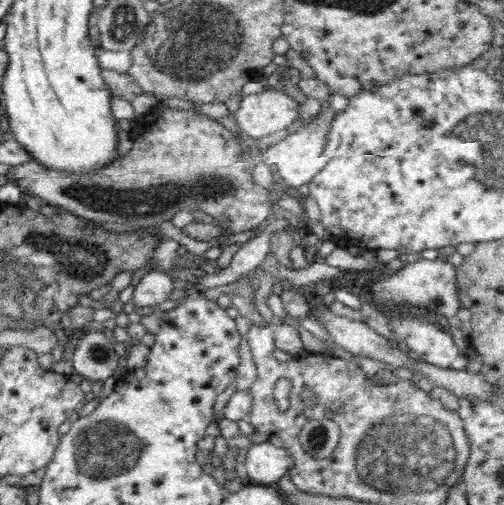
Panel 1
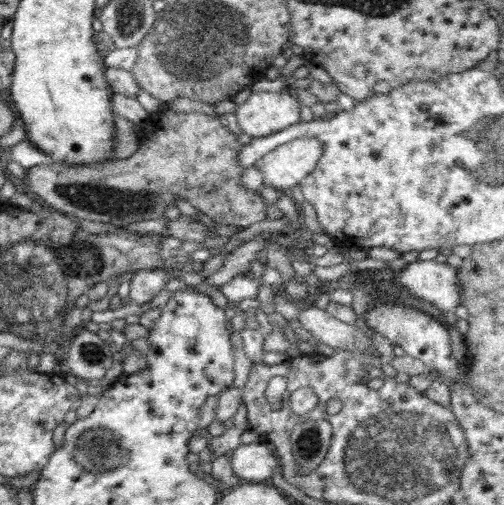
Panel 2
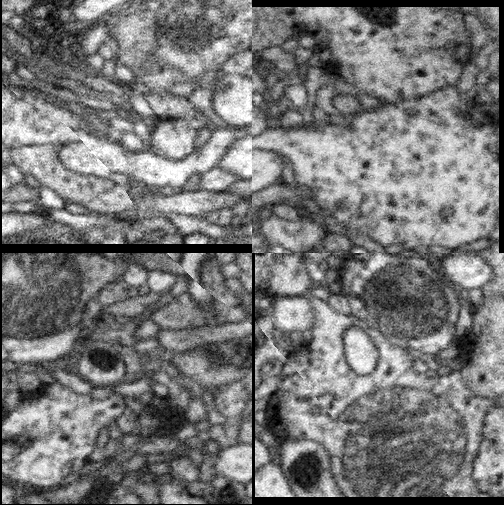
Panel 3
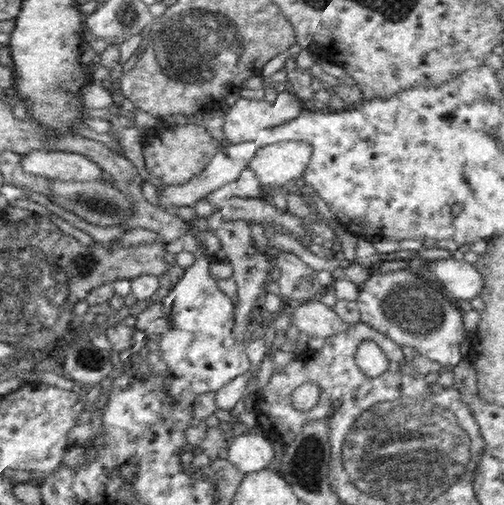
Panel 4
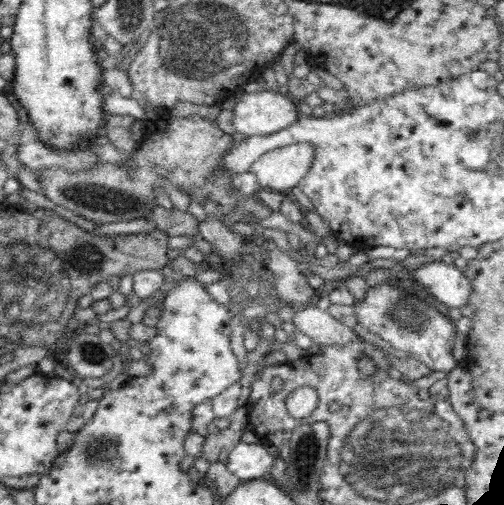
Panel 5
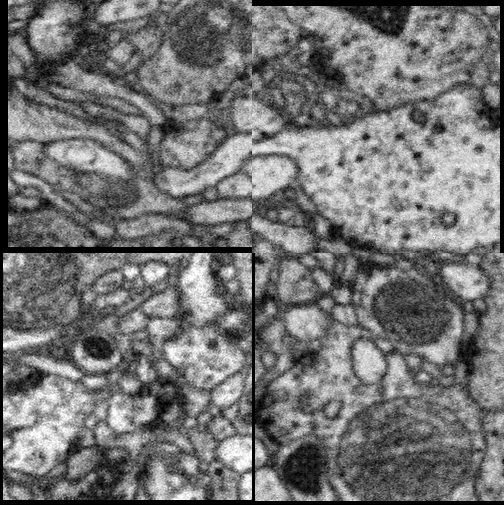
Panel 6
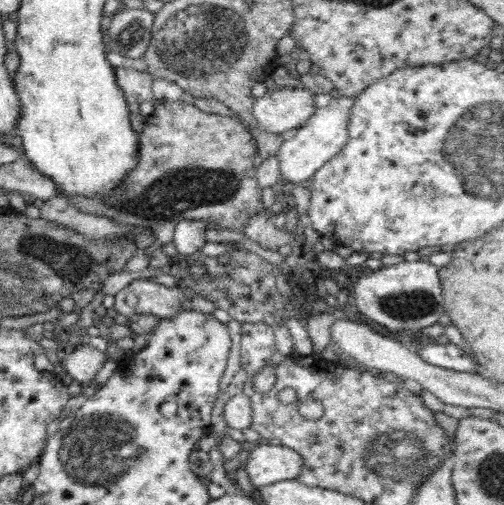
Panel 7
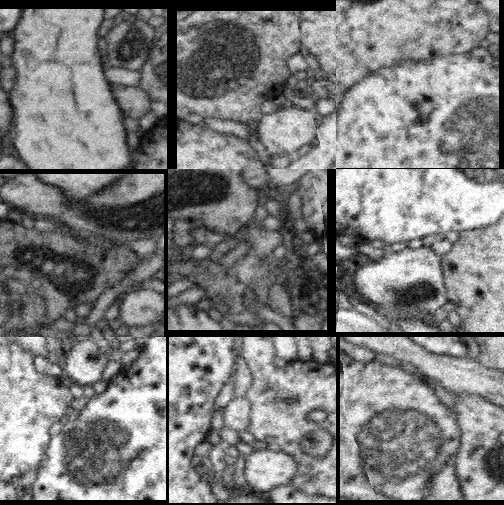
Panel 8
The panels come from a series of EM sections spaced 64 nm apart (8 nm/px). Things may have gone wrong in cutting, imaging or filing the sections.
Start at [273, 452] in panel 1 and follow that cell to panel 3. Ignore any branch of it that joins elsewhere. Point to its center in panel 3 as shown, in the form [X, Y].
[243, 463]

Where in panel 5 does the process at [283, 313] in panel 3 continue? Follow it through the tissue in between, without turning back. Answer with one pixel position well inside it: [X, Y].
[316, 323]

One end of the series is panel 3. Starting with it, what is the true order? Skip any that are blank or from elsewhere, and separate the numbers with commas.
3, 6, 4, 5, 2, 1, 8, 7

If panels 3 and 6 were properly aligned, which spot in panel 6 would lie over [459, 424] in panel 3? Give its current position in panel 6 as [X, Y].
[466, 433]

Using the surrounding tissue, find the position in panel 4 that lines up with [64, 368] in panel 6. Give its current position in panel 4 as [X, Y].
[57, 381]

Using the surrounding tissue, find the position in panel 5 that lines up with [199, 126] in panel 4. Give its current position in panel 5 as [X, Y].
[204, 119]

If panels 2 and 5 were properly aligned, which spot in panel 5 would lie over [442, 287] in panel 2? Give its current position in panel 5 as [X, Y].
[442, 287]

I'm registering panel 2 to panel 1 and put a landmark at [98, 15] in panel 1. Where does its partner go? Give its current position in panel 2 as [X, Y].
[105, 14]

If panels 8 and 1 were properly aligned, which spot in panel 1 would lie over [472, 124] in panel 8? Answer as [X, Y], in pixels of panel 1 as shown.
[472, 133]

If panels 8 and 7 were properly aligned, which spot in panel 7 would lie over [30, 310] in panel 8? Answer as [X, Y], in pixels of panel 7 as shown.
[33, 297]

